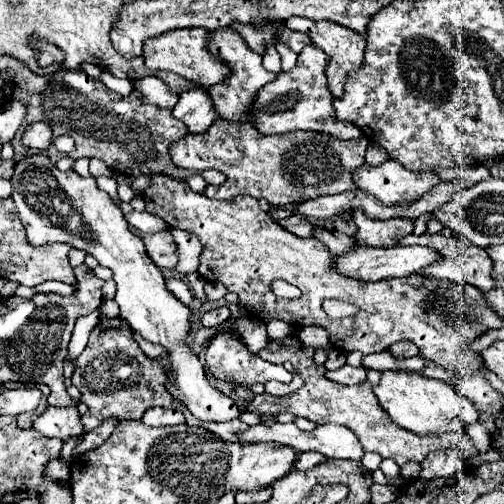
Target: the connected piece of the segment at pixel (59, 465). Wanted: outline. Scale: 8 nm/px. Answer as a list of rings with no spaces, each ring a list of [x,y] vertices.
[[[56,458],[48,464],[48,470],[46,474],[50,478],[56,478],[56,480],[62,480],[62,478],[70,478],[70,464],[64,462],[64,458]]]

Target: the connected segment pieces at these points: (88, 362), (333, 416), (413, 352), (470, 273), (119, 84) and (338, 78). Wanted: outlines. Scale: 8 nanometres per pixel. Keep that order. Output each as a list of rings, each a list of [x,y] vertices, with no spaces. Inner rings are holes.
[[[100,318],[90,332],[88,346],[78,356],[74,370],[74,384],[82,390],[82,402],[88,406],[88,430],[94,430],[104,418],[110,416],[116,416],[118,420],[140,420],[142,414],[152,406],[180,408],[186,414],[188,424],[202,426],[202,422],[188,412],[188,408],[184,408],[164,390],[166,378],[166,368],[144,356],[132,336],[132,328],[128,322],[124,322],[124,318]]]
[[[288,336],[284,340],[270,340],[268,348],[262,350],[258,356],[268,362],[292,362],[294,368],[298,370],[300,378],[304,380],[304,384],[294,394],[282,396],[282,398],[276,398],[270,394],[254,396],[254,400],[246,406],[246,410],[260,412],[260,414],[274,414],[274,416],[280,412],[292,412],[292,414],[296,414],[300,418],[308,418],[316,424],[326,424],[326,422],[342,424],[360,438],[364,452],[378,452],[382,458],[392,458],[398,466],[402,466],[406,460],[422,462],[422,458],[426,456],[428,438],[412,434],[410,430],[396,426],[384,414],[384,410],[380,410],[380,404],[376,402],[372,386],[368,382],[362,382],[356,386],[342,386],[342,384],[330,382],[324,376],[324,366],[314,362],[314,348],[304,346],[296,336]]]
[[[396,342],[390,346],[390,354],[396,358],[396,360],[404,360],[404,358],[412,358],[412,356],[418,356],[418,348],[412,344],[412,342]]]
[[[408,234],[406,238],[402,238],[400,244],[422,244],[422,246],[430,246],[434,250],[438,250],[438,254],[442,256],[440,262],[420,270],[420,274],[424,276],[432,276],[432,278],[448,278],[452,282],[458,282],[460,286],[466,284],[474,284],[476,288],[480,288],[482,292],[488,292],[492,290],[492,286],[496,286],[496,280],[492,278],[492,260],[488,258],[488,252],[484,248],[478,248],[478,246],[472,246],[472,242],[468,242],[466,238],[460,238],[460,236],[452,236],[452,238],[446,238],[442,234],[422,234],[422,236],[414,236],[414,234]]]
[[[104,72],[102,74],[102,82],[112,90],[112,92],[120,92],[120,94],[130,94],[134,90],[132,80],[122,80],[122,78],[114,78],[112,74]]]
[[[292,16],[286,20],[286,26],[290,30],[300,30],[306,32],[312,38],[312,44],[322,48],[328,56],[330,56],[330,64],[326,68],[326,78],[328,78],[328,90],[332,92],[332,96],[342,98],[344,96],[344,84],[348,82],[348,74],[352,70],[358,70],[364,64],[364,50],[366,50],[366,38],[362,34],[356,34],[354,30],[348,30],[344,26],[338,26],[334,22],[314,22],[308,18],[300,18],[300,16]]]

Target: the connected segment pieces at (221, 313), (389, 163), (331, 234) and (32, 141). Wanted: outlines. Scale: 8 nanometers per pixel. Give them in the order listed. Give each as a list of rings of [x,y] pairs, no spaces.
[[[208,310],[202,316],[202,326],[214,328],[214,326],[220,326],[222,322],[226,322],[228,318],[230,318],[230,310]]]
[[[392,158],[386,160],[384,164],[380,164],[380,166],[362,166],[354,174],[354,182],[356,182],[358,190],[364,190],[368,194],[374,194],[386,206],[416,202],[418,198],[422,198],[434,186],[434,178],[437,178],[436,184],[438,184],[438,176],[432,174],[432,172],[410,172],[404,166],[400,166],[400,162],[396,162]]]
[[[318,226],[318,228],[314,230],[314,238],[318,238],[320,242],[324,242],[326,248],[328,248],[334,256],[346,254],[346,252],[354,246],[352,238],[348,238],[346,234],[338,234],[338,230],[322,228],[322,226]]]
[[[34,122],[26,128],[22,144],[28,148],[38,148],[38,150],[46,150],[48,144],[52,142],[52,130],[48,128],[48,124],[44,122]]]

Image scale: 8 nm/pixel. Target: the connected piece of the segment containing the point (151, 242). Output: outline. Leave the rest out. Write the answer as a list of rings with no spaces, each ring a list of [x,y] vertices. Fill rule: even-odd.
[[[136,230],[136,234],[144,240],[146,254],[148,254],[148,258],[152,258],[152,262],[158,268],[174,268],[176,266],[176,244],[168,230],[162,230],[158,234],[144,234],[144,232]]]

